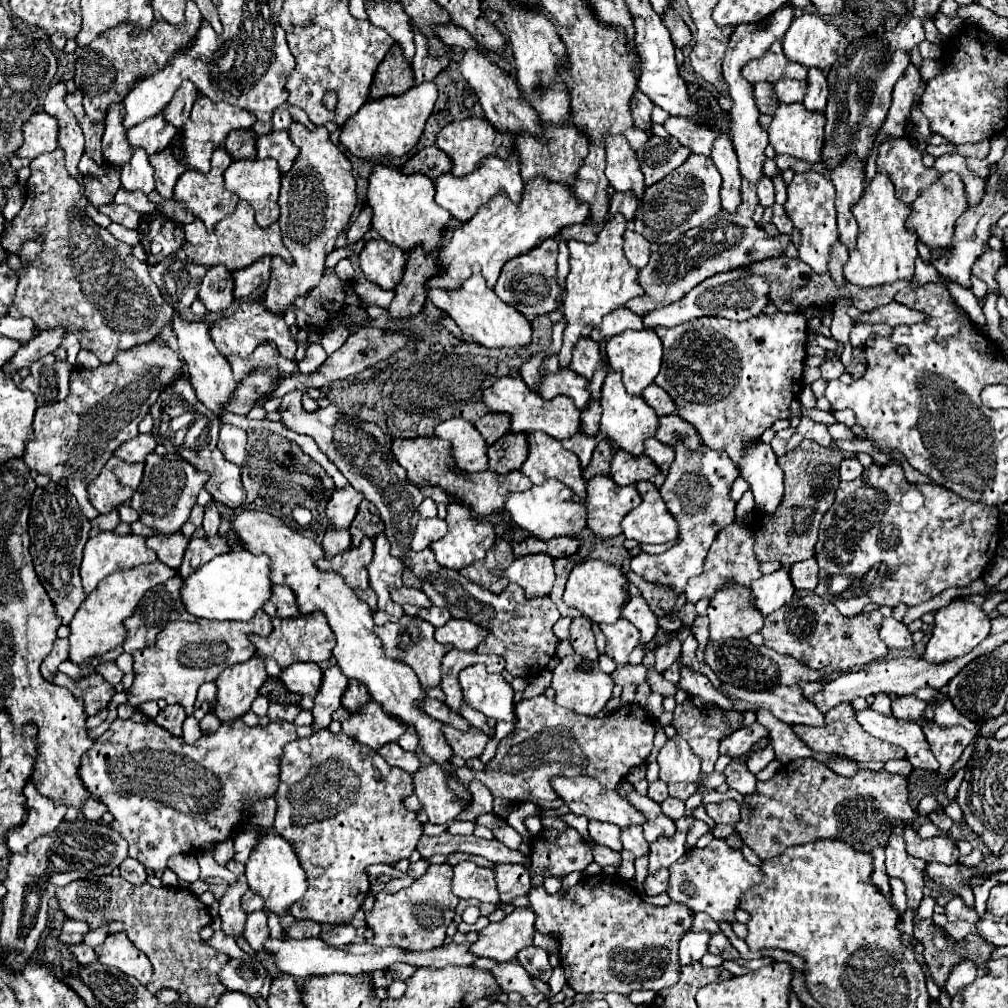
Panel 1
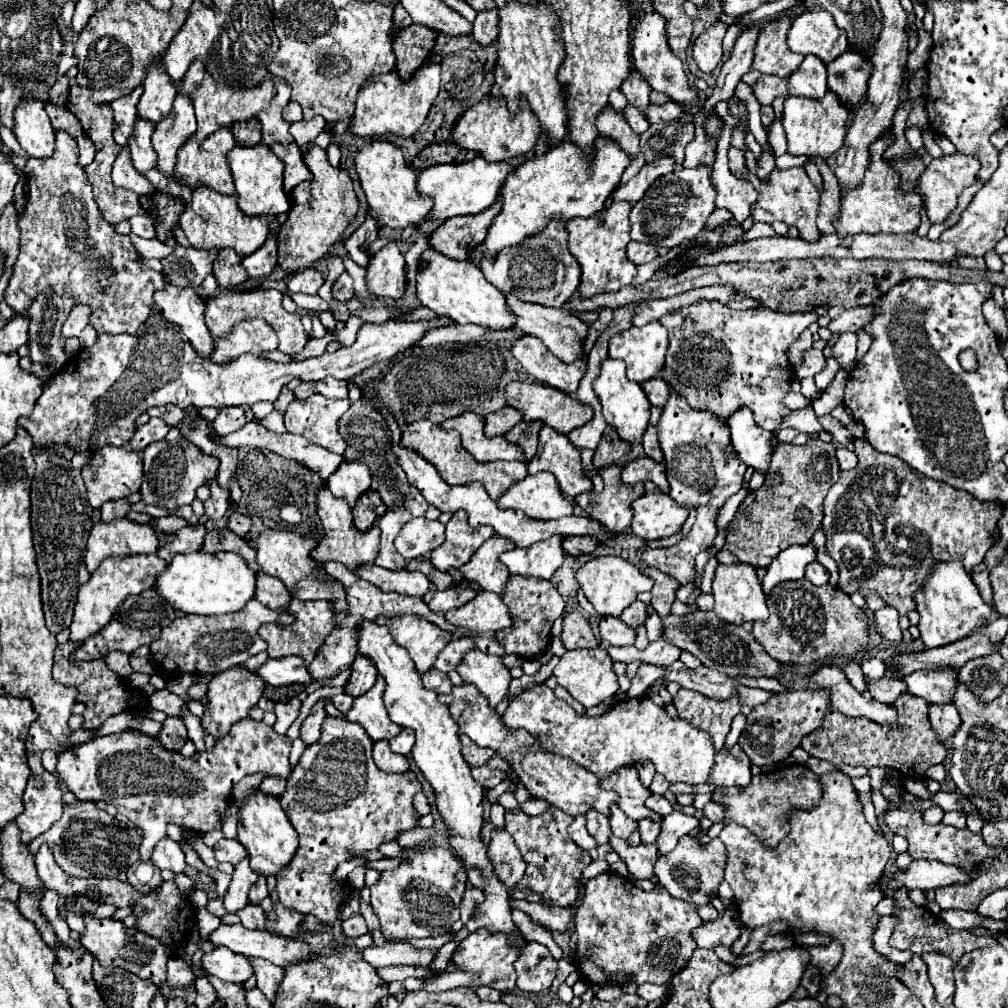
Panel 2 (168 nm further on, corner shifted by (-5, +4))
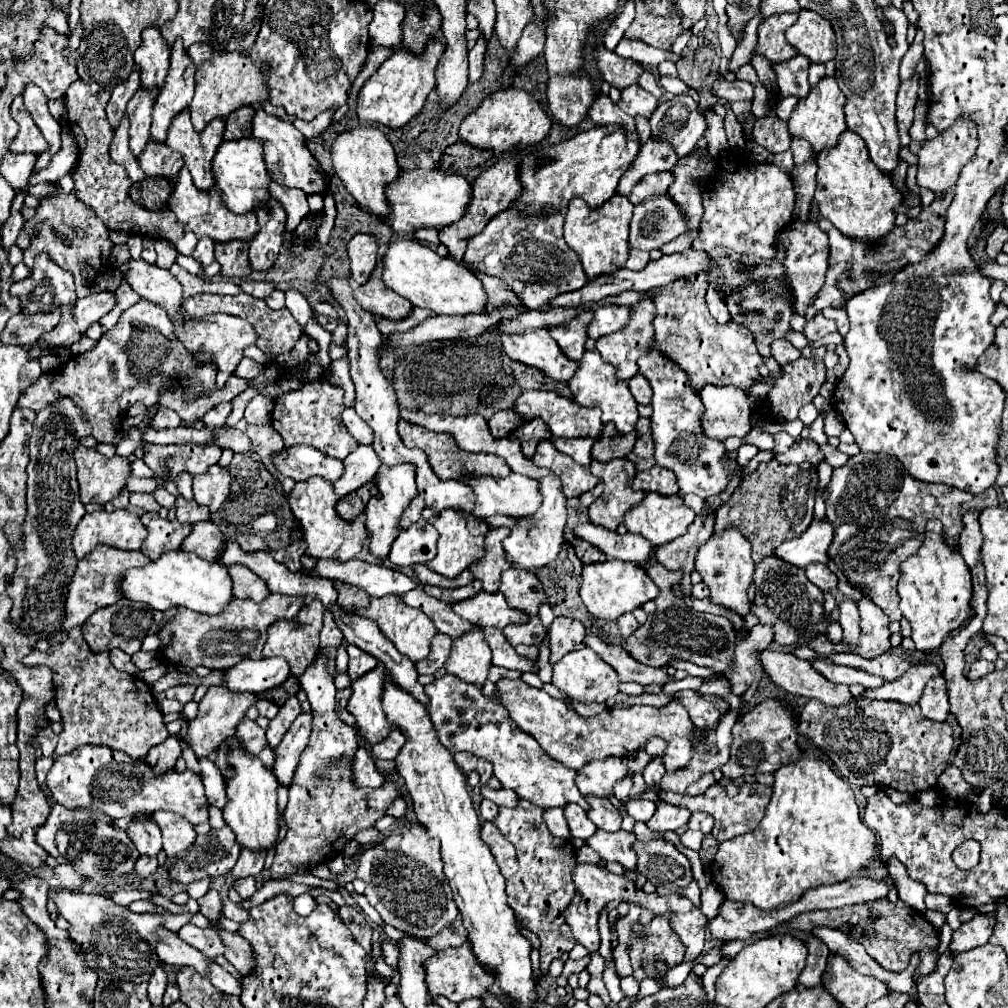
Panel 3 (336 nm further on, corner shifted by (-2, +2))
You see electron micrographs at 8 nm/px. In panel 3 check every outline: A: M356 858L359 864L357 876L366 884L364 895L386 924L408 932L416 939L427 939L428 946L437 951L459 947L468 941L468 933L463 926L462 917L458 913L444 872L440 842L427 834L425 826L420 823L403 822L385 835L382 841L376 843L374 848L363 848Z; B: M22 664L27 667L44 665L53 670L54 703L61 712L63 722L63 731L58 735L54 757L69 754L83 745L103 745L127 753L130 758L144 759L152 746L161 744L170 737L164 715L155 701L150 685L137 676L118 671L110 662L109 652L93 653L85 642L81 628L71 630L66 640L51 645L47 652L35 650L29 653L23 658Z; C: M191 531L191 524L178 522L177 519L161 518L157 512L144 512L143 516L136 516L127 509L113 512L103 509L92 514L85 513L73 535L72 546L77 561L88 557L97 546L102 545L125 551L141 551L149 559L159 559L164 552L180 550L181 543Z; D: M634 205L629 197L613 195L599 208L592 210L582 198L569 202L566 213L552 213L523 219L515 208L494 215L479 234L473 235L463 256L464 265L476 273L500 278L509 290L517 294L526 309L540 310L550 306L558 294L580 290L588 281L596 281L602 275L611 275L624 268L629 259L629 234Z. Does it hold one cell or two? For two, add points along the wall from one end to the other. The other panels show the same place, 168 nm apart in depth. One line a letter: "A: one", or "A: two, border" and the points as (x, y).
A: two, border (458, 915), (443, 930), (427, 939)
B: one
C: two, border (140, 516), (140, 522), (147, 533), (140, 545), (140, 550)
D: two, border (564, 213), (563, 239), (576, 254), (588, 280)

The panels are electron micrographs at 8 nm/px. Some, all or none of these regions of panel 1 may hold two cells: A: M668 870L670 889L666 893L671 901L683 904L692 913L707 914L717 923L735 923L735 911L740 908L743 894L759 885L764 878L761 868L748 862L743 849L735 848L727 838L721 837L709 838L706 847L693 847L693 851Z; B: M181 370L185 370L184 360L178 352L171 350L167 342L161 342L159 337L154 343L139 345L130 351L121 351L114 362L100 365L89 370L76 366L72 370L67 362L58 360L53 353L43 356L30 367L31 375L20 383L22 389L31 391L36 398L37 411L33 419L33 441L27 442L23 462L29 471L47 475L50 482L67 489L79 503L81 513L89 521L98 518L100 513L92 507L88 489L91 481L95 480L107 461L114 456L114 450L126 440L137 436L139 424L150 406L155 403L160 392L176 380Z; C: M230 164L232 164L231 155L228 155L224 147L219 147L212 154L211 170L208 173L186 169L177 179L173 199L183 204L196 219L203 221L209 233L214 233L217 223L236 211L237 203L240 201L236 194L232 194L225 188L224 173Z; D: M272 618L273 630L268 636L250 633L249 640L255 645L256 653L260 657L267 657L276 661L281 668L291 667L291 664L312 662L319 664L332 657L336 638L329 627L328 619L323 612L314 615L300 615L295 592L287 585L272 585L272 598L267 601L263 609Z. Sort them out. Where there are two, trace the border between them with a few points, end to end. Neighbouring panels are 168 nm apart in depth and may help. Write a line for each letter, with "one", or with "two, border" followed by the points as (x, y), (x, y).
A: one
B: two, border (72, 370), (69, 377), (69, 392), (66, 397), (52, 404), (37, 407)
C: one
D: two, border (299, 615), (287, 618), (272, 618)

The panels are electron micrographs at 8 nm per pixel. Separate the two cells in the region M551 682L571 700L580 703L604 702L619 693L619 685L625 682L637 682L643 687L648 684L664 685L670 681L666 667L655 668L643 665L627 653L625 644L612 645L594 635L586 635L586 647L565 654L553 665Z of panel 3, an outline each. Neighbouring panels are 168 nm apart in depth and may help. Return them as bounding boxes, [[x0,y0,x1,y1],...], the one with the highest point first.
[[586,635,670,687],[551,648,620,703]]

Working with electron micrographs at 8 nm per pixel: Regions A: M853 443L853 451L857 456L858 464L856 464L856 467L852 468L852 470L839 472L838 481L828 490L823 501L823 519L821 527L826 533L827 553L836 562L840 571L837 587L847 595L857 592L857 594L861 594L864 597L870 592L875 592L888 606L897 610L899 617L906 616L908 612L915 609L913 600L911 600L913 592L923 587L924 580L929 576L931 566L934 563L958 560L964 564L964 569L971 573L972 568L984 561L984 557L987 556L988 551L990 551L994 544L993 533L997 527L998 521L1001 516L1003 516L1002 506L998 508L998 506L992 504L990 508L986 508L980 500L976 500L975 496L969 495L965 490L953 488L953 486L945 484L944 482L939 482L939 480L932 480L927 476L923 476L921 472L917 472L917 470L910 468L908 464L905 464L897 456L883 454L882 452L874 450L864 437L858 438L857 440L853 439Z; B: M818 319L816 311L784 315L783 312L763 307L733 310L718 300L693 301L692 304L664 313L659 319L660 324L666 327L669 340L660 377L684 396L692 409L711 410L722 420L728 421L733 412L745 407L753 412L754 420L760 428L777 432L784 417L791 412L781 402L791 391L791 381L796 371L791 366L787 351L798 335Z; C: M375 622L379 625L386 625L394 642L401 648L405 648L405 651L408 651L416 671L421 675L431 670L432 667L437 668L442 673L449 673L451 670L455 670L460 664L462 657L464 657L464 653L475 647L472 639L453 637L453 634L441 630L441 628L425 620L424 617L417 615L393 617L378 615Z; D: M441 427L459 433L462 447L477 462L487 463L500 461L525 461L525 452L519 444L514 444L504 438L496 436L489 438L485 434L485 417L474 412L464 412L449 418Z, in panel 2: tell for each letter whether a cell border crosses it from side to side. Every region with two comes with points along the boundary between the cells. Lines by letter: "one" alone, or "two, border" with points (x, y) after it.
A: one
B: one
C: two, border (453, 637), (437, 653), (433, 666)
D: one

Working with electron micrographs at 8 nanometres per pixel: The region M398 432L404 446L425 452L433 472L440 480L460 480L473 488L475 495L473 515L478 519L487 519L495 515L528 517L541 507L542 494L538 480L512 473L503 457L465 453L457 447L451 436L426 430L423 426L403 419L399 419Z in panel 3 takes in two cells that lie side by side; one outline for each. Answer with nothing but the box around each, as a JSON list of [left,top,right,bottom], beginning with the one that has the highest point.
[[398,419,512,480],[460,473,542,519]]

